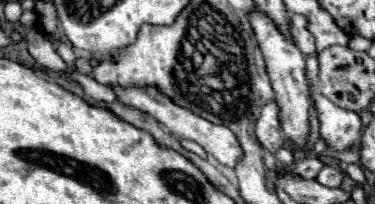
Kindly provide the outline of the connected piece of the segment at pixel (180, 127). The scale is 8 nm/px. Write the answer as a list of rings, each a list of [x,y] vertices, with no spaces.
[[[113,87],[119,101],[125,103],[125,105],[131,105],[139,111],[145,111],[149,113],[151,117],[155,117],[157,121],[161,121],[177,139],[191,139],[195,143],[199,143],[217,163],[225,165],[225,167],[231,167],[235,169],[237,161],[245,155],[243,149],[241,149],[241,143],[237,141],[235,133],[231,129],[225,129],[225,125],[215,125],[195,113],[191,113],[189,109],[183,109],[183,107],[177,107],[171,99],[167,99],[161,91],[157,91],[155,87],[145,87],[145,89],[121,89],[121,87]]]

